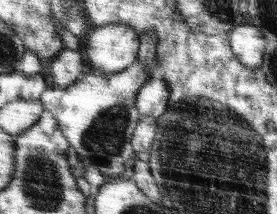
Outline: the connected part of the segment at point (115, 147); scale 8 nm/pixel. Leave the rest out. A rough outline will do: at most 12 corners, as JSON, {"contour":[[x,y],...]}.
{"contour":[[137,59],[47,89],[79,161],[117,180],[150,79]]}

